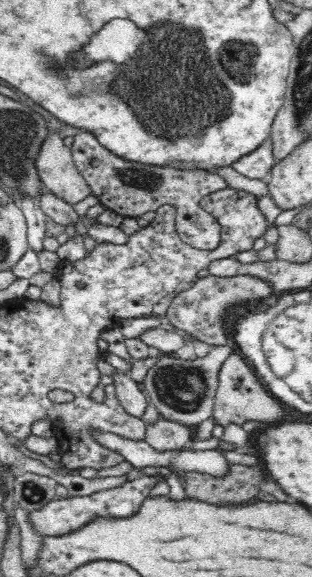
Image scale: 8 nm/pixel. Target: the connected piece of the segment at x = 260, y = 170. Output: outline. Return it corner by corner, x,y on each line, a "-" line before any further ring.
270,136
262,145
258,146
247,156
234,160
230,166
246,178
258,178
262,180
277,160
274,158
274,143

